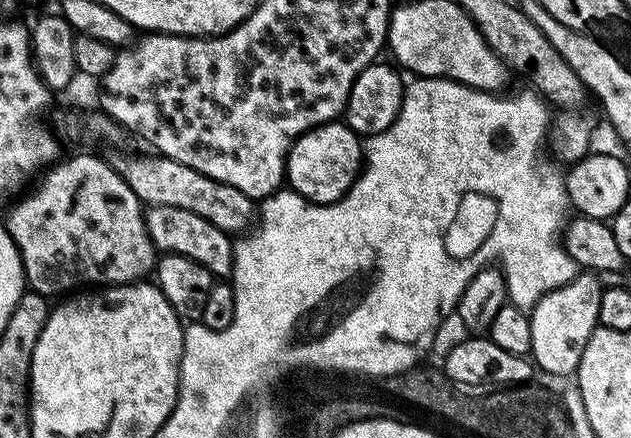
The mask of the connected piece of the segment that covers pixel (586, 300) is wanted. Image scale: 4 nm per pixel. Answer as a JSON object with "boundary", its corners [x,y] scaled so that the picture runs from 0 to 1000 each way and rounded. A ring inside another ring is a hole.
{"boundary":[[[919,623],[849,689],[840,712],[840,820],[854,845],[857,838],[868,856],[911,858],[929,779],[935,779],[951,735],[948,696],[954,696],[956,667],[952,639],[943,626]]]}

